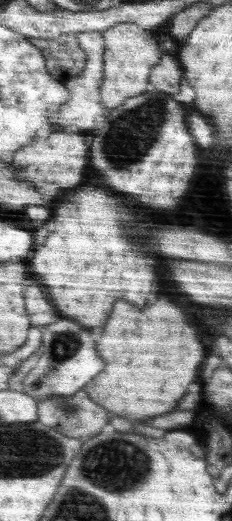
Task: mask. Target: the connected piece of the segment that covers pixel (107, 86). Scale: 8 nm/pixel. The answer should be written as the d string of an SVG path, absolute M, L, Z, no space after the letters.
M126 22L108 28L101 32L104 38L103 56L103 82L102 98L107 112L118 108L120 104L126 102L126 98L140 96L148 88L148 78L151 78L152 70L159 64L160 56L154 46L158 44L156 38L152 38L152 33L148 29L138 28L136 24Z

